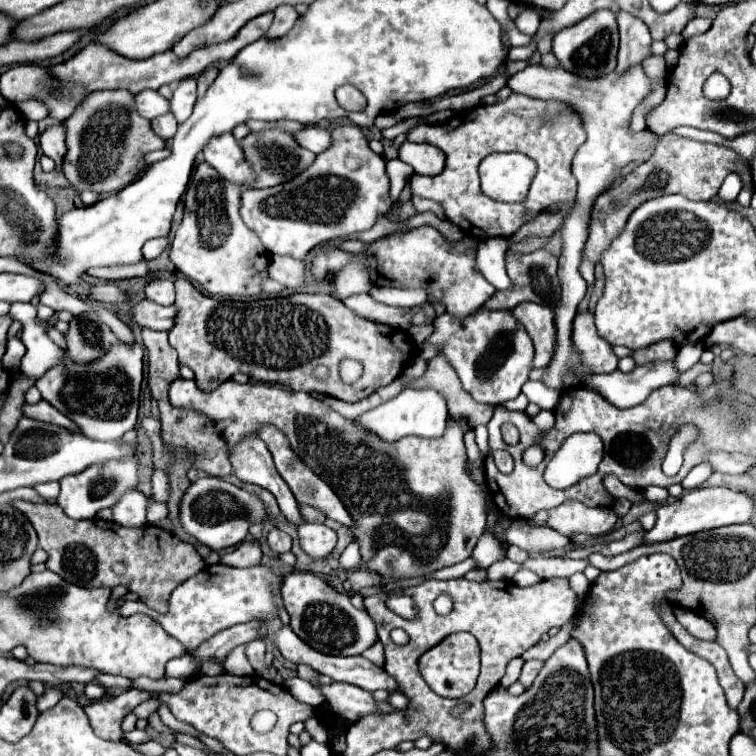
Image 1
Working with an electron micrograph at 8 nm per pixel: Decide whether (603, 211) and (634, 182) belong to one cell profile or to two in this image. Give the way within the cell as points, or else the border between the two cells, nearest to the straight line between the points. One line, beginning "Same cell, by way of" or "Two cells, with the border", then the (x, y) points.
Same cell, by way of (619, 198)

